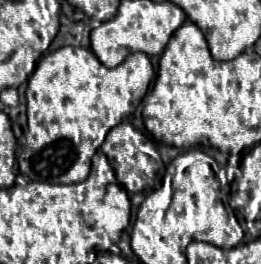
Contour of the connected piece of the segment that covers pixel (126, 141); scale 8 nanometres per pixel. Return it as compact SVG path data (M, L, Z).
M121 122L119 126L111 128L111 132L107 134L101 150L109 158L117 180L121 182L121 186L129 194L151 190L155 182L155 176L157 176L160 169L158 162L161 158L154 141L149 140L145 134L141 134L137 128L133 128L129 122Z

